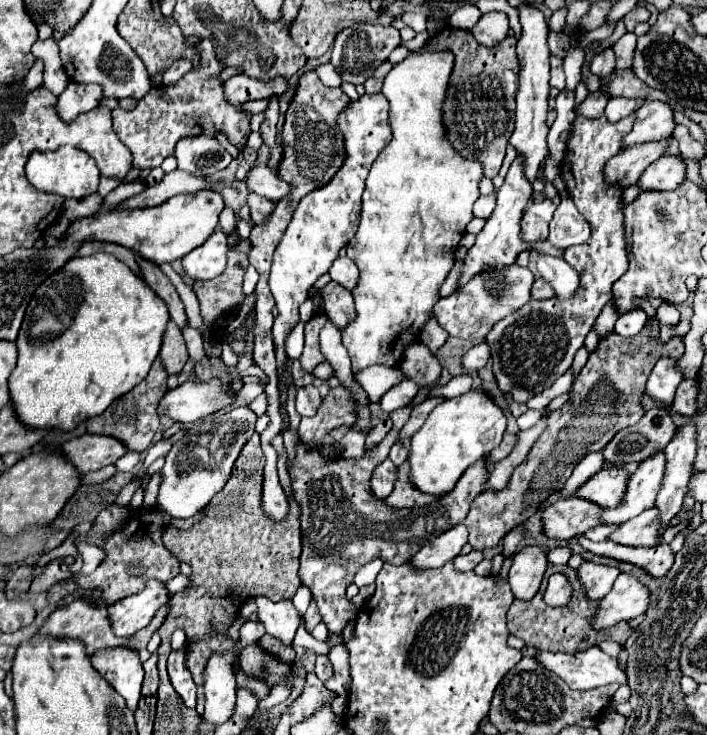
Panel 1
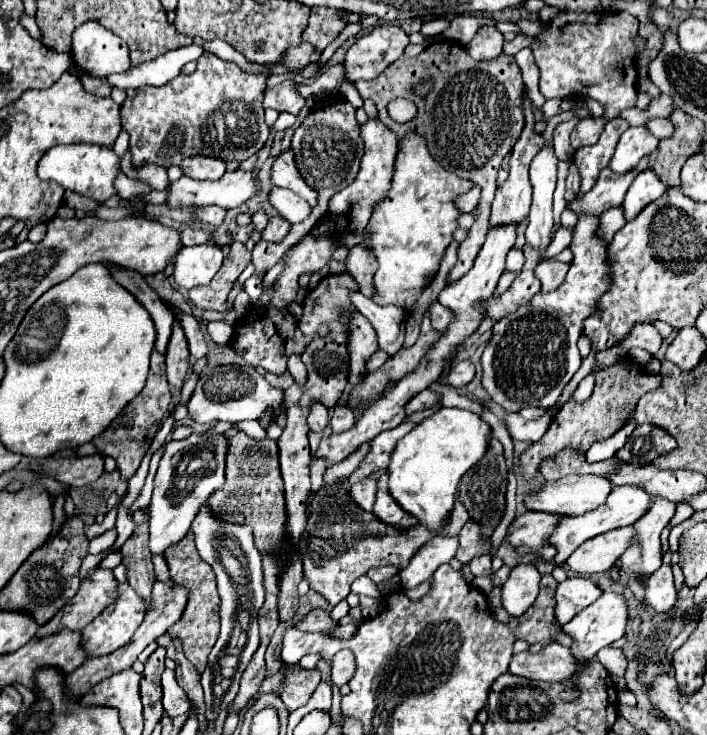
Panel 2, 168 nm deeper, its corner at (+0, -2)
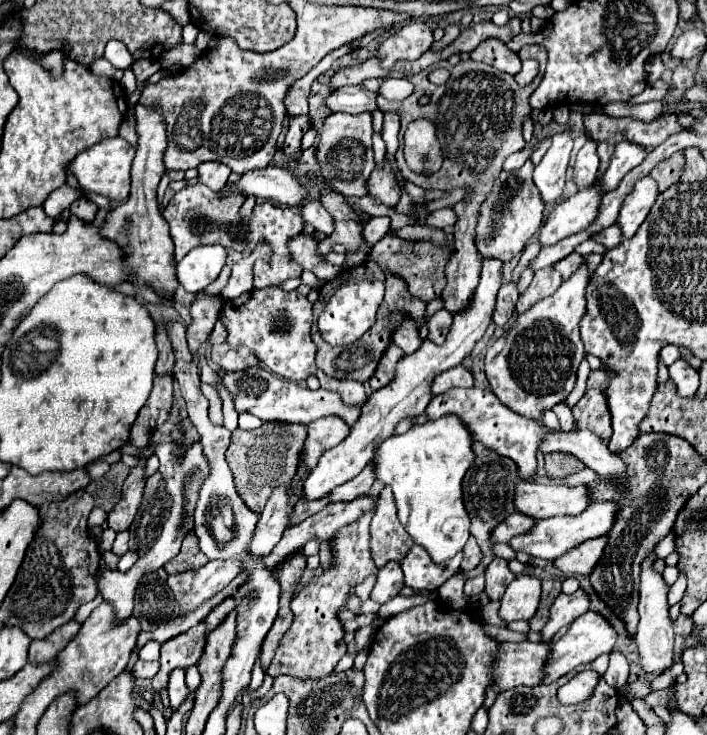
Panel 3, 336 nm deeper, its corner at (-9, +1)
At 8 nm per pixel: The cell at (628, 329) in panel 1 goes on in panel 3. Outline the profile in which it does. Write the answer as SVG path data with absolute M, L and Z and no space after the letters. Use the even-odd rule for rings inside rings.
M667 344L667 346L661 350L661 360L665 360L665 366L667 366L667 368L669 368L673 362L681 360L681 358L683 358L683 354L681 354L679 348L673 346L673 344Z

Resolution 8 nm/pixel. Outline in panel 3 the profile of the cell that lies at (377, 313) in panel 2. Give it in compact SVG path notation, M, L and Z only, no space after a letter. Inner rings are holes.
M393 312L391 314L391 320L395 322L393 342L405 354L413 354L415 350L419 350L419 344L423 344L423 340L419 338L419 332L415 328L415 322L411 322L411 318L405 318L405 314L401 314L401 312Z

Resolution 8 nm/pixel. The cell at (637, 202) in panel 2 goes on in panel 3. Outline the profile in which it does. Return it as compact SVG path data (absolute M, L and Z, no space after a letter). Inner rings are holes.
M649 176L641 178L635 184L633 192L627 194L627 198L619 210L619 218L615 220L615 224L621 228L623 238L633 238L633 234L637 232L637 228L641 226L641 222L649 214L657 194L659 194L657 184Z

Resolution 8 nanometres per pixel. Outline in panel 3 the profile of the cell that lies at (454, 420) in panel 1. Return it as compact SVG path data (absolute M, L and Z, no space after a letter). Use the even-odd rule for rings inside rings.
M445 416L439 420L431 420L423 426L413 426L409 432L401 436L391 436L375 448L375 454L371 458L371 464L375 468L375 480L383 482L385 486L393 488L395 500L397 500L397 510L399 510L399 520L413 538L415 544L423 546L431 560L435 564L441 564L449 558L453 558L461 548L465 546L469 538L469 516L463 506L463 494L461 494L461 482L469 466L473 464L473 450L471 450L471 434L465 428L465 424L457 416Z

